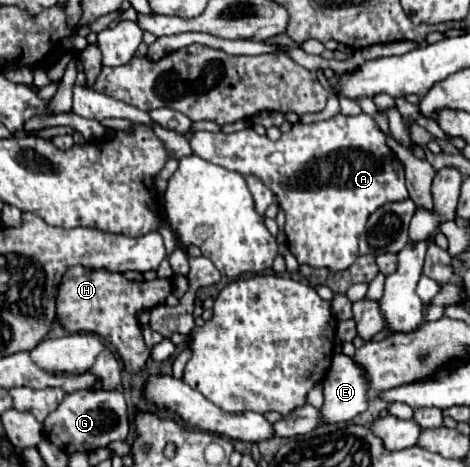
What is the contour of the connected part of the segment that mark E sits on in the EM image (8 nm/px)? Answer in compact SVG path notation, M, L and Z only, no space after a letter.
M337 346L333 354L333 366L323 382L323 394L325 402L321 406L321 418L327 424L337 424L337 422L349 422L357 414L365 412L369 406L369 378L367 372L361 364L357 364L351 356L343 354L343 348Z

